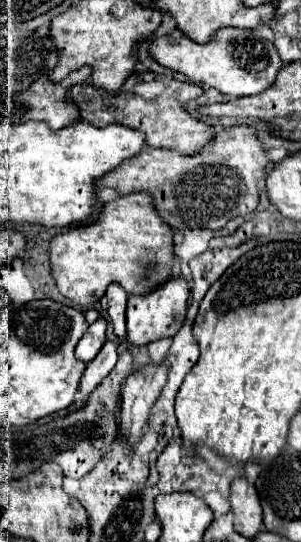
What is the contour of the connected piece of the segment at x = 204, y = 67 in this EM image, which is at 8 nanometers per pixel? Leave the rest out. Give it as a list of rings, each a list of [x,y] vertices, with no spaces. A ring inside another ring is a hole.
[[[222,27],[212,35],[208,43],[202,43],[202,45],[188,41],[188,37],[184,35],[178,35],[178,37],[164,35],[154,39],[148,45],[148,51],[150,51],[150,57],[162,67],[182,73],[194,83],[206,83],[208,87],[218,89],[228,99],[262,93],[262,89],[268,89],[274,83],[278,69],[282,69],[282,61],[274,45],[268,39],[260,37],[260,33],[256,33],[254,29]]]

